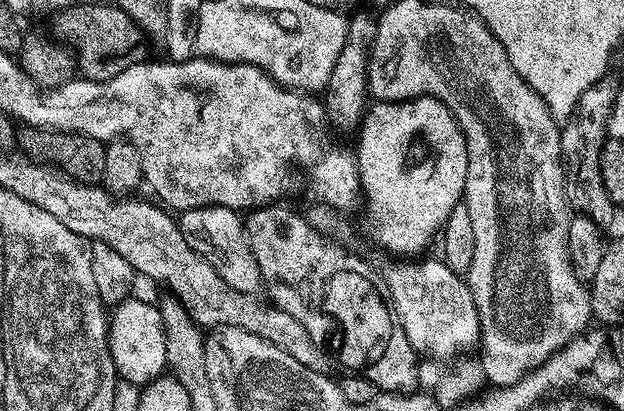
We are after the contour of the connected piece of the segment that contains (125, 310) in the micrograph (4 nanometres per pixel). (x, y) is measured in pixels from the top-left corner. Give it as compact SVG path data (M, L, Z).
M136 300L122 301L111 310L108 342L117 374L134 386L143 387L165 372L166 331L159 308L148 301Z

